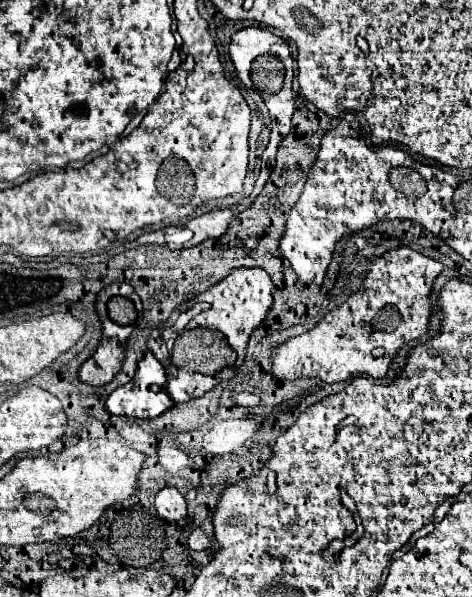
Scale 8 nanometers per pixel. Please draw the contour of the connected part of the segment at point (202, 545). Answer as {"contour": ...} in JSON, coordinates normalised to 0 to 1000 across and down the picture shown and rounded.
{"contour":[[[422,884],[409,888],[398,899],[396,911],[400,918],[411,923],[439,923],[447,921],[453,915],[449,903],[439,899]]]}

